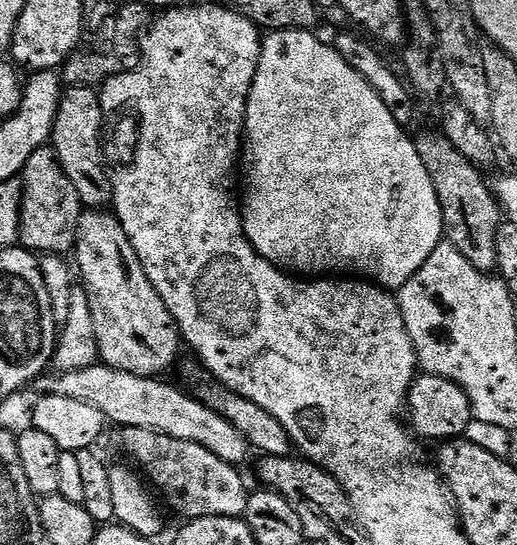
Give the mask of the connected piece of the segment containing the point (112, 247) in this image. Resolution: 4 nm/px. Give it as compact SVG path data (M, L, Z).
M87 209L79 218L79 232L73 248L74 266L77 268L81 286L87 293L89 313L93 313L93 329L97 329L99 358L113 369L128 371L134 375L159 377L180 358L181 336L175 318L169 313L161 293L153 289L153 281L145 273L121 221L107 209Z

